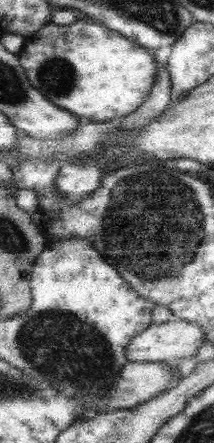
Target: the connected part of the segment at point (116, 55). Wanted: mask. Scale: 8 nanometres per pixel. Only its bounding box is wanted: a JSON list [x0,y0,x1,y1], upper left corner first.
[18,21,157,123]

